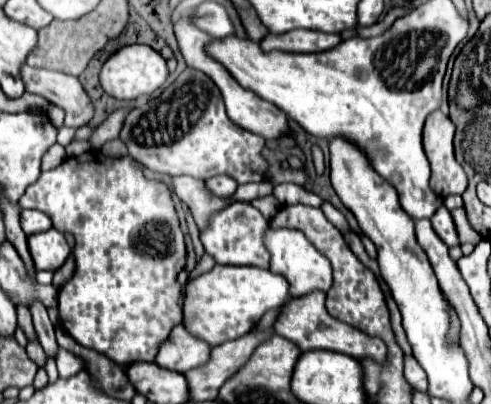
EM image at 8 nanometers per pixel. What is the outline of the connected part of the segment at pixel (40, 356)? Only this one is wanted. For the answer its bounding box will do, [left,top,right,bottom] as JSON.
[26,341,46,367]

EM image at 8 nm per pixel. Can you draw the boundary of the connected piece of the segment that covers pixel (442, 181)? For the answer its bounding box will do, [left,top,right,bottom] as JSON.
[422,111,468,197]

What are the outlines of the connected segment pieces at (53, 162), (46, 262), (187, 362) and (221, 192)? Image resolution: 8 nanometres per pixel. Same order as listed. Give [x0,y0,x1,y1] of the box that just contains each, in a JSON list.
[[42,143,66,171],[28,227,70,271],[156,323,210,373],[206,175,238,199]]

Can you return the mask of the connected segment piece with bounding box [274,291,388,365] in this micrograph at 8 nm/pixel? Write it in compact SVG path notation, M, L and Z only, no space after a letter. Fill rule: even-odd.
M312 291L308 295L302 295L300 299L290 299L284 309L278 315L278 321L274 323L274 331L302 347L302 351L314 351L314 349L326 349L326 351L338 351L344 355L350 355L354 359L374 359L376 363L384 365L388 357L388 347L380 337L370 337L364 331L350 327L334 317L324 307L326 293L324 291Z

